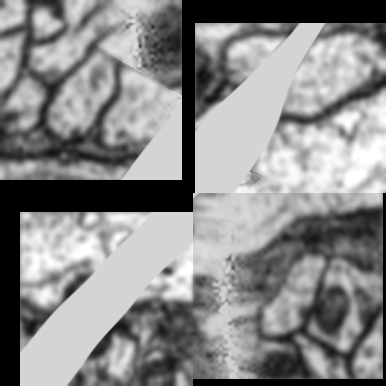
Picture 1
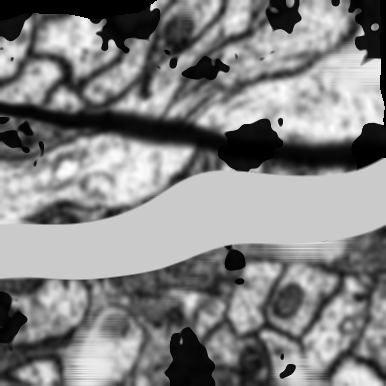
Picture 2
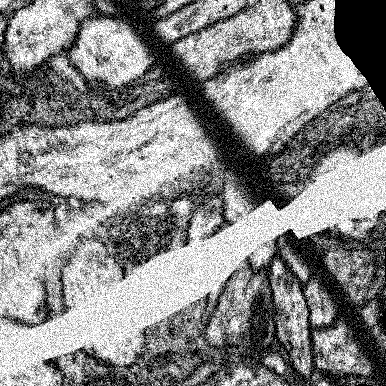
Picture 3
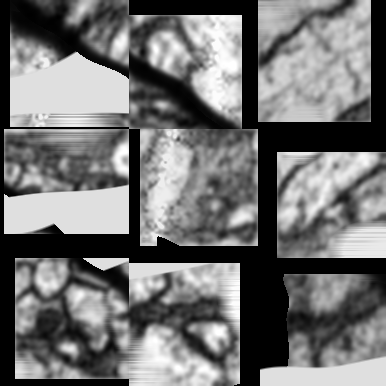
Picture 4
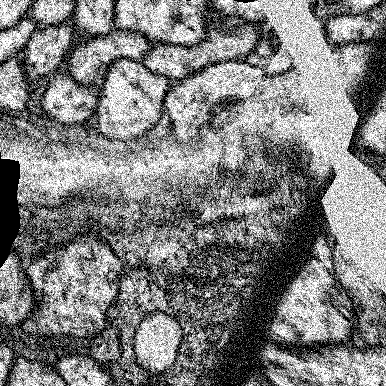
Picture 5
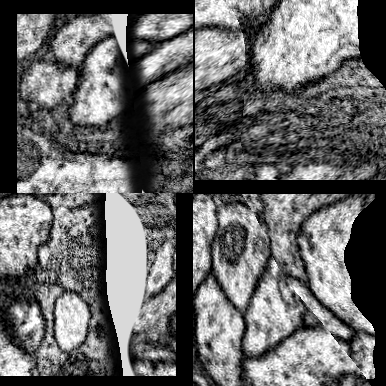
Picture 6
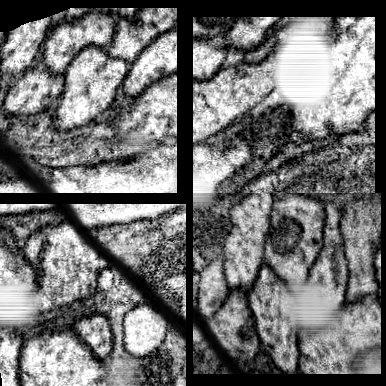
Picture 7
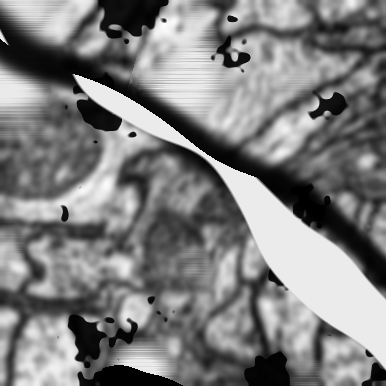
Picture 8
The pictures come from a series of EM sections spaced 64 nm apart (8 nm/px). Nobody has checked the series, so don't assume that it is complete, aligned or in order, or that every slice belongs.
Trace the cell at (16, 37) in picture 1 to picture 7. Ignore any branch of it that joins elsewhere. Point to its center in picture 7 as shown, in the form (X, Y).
(25, 39)

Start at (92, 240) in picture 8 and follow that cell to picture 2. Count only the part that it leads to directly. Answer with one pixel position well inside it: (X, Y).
(54, 309)

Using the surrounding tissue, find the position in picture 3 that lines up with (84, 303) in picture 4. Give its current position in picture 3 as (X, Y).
(288, 290)

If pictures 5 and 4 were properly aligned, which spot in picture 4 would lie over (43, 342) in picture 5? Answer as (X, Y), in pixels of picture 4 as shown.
(180, 303)

